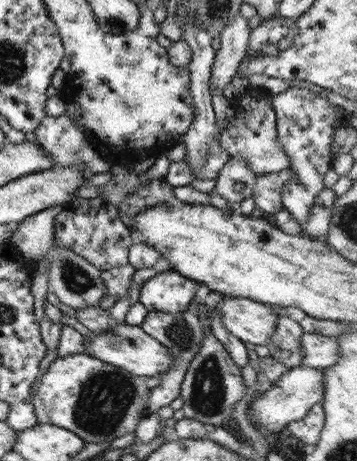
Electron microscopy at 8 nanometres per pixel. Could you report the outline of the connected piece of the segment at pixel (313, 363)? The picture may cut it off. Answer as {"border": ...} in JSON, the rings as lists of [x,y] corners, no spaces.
{"border":[[[303,333],[301,335],[300,366],[316,370],[331,367],[340,356],[336,336]]]}

